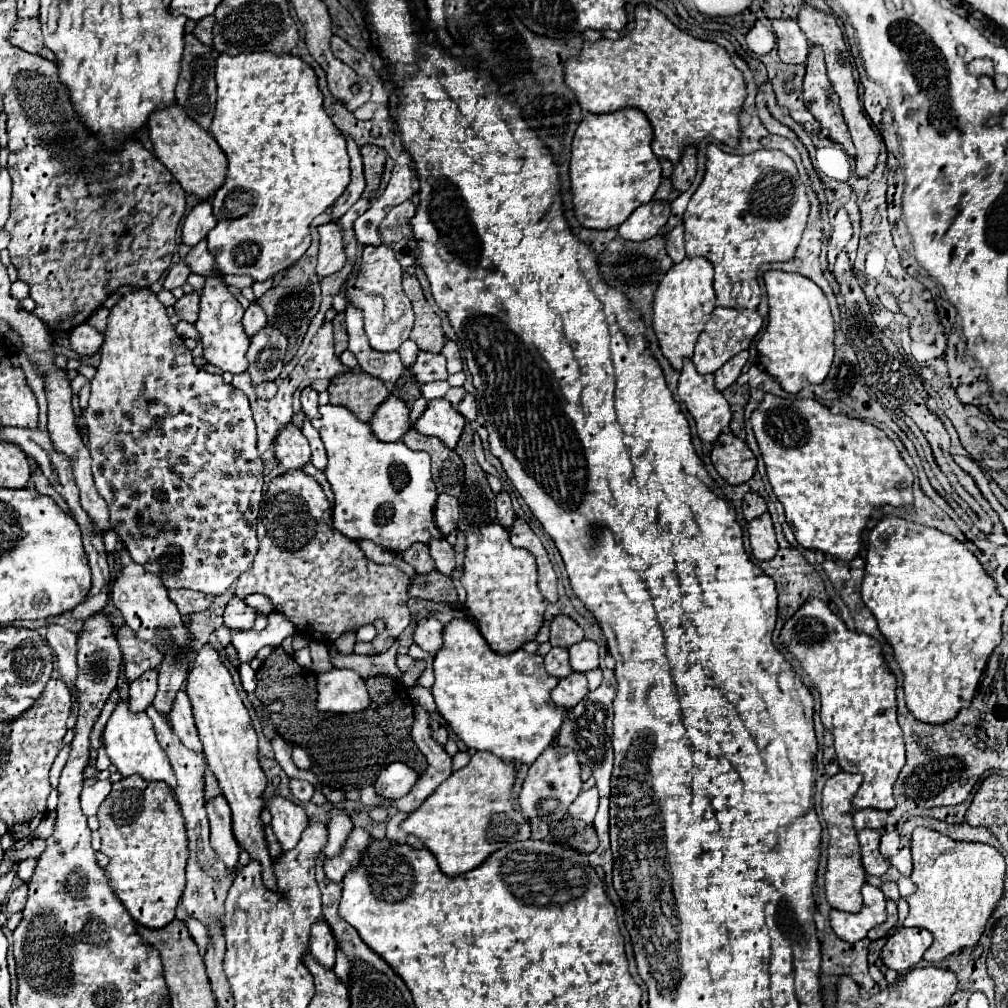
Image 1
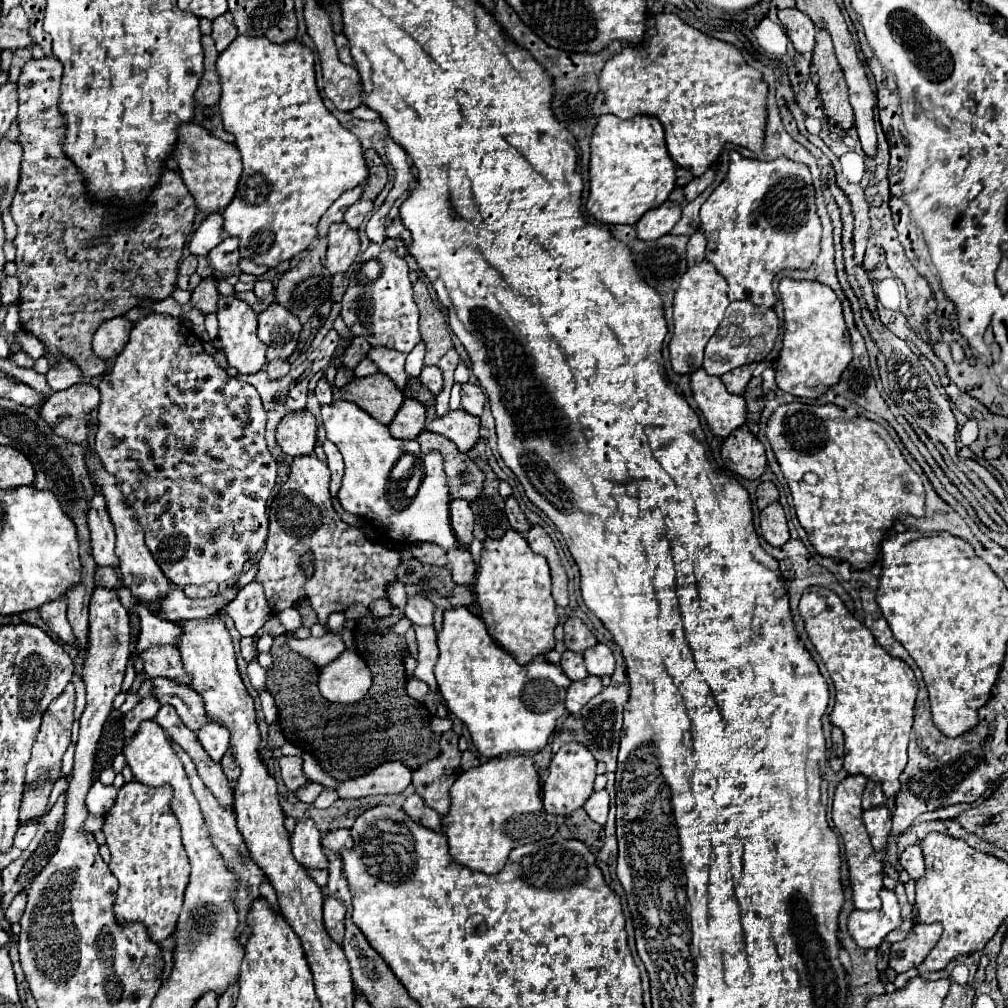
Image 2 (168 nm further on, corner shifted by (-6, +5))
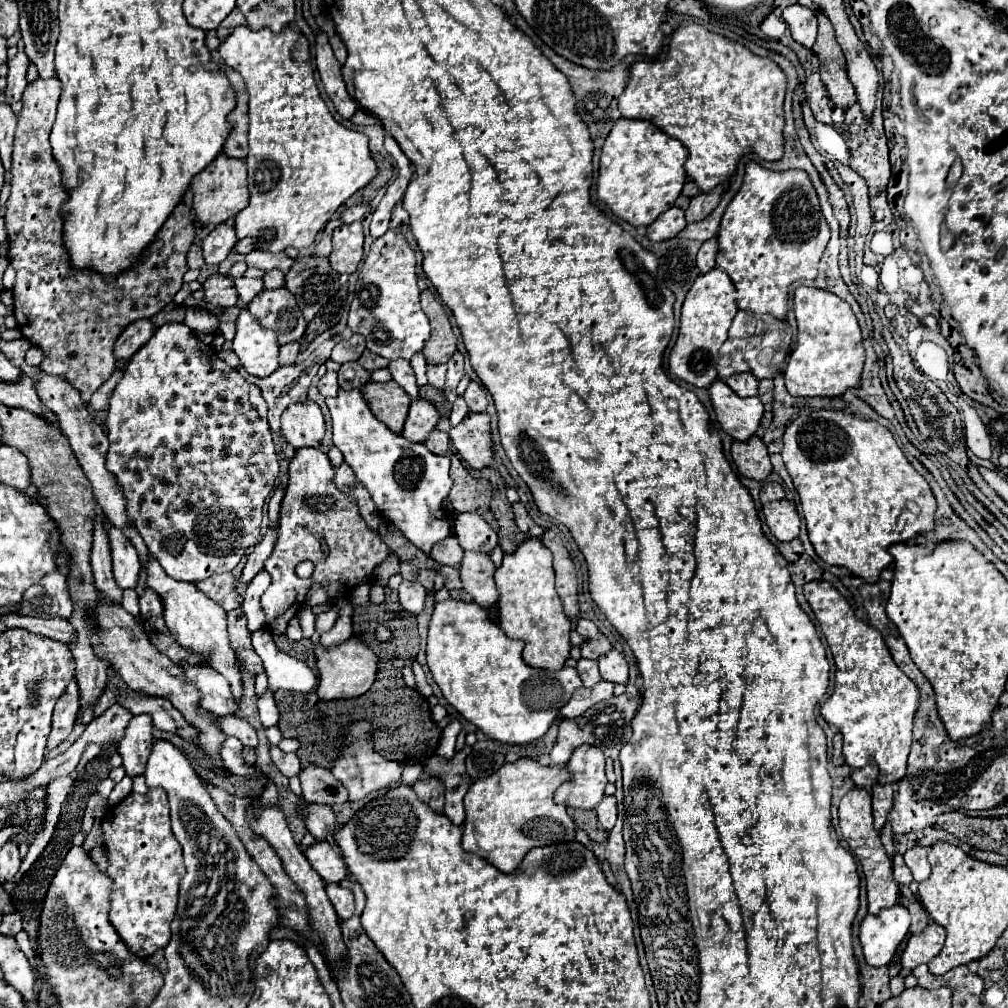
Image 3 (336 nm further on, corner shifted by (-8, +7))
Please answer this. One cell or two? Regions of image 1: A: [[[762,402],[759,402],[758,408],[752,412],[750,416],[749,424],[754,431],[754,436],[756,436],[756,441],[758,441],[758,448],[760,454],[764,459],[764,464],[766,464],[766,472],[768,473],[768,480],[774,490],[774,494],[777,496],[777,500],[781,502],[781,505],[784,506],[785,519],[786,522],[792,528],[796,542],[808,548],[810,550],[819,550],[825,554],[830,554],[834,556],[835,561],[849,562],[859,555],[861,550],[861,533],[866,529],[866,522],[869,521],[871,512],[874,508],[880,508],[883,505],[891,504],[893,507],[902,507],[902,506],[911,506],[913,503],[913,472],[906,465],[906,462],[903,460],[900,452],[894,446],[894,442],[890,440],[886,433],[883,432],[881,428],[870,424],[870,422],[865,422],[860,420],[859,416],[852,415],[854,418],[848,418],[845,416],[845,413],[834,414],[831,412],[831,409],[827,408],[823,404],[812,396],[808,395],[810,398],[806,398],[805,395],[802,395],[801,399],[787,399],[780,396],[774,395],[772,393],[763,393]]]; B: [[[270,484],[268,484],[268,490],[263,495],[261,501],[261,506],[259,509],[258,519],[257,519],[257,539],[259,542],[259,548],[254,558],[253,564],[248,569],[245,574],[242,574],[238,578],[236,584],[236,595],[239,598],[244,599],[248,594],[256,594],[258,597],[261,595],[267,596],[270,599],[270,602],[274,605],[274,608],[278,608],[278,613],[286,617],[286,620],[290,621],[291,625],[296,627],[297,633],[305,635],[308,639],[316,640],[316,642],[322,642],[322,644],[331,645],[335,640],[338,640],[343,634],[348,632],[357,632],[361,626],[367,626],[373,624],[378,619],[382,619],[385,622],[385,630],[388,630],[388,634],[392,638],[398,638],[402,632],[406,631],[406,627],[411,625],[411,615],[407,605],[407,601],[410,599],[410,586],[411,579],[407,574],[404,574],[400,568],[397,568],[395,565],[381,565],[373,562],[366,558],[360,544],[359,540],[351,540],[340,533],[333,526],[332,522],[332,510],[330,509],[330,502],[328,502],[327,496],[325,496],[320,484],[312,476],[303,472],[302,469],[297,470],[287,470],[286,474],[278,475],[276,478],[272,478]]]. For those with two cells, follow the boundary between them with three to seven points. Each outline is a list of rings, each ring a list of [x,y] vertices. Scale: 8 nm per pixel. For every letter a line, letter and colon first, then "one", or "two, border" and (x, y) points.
A: one
B: one

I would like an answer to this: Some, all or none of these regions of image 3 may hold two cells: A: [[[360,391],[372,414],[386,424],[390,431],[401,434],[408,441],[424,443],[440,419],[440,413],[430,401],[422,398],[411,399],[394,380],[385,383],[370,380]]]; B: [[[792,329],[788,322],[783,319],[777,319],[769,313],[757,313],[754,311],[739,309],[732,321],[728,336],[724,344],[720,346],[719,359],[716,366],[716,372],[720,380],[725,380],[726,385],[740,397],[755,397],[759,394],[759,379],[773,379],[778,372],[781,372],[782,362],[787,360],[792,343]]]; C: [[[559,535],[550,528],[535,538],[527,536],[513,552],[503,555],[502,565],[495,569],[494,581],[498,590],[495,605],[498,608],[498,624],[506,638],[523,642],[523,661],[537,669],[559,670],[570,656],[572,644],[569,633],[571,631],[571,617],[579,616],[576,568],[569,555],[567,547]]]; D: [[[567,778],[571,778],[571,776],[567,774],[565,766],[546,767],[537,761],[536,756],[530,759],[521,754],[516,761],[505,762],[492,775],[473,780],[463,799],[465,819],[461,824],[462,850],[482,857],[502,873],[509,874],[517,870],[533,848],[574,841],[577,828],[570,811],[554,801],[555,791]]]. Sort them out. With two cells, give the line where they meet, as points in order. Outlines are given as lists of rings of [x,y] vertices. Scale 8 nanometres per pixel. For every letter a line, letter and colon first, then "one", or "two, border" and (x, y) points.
A: two, border (413, 400), (408, 407), (401, 433)
B: two, border (758, 379), (750, 372), (743, 371), (734, 373), (725, 380)
C: two, border (539, 538), (552, 555), (555, 591), (562, 605), (563, 612), (569, 618)
D: one

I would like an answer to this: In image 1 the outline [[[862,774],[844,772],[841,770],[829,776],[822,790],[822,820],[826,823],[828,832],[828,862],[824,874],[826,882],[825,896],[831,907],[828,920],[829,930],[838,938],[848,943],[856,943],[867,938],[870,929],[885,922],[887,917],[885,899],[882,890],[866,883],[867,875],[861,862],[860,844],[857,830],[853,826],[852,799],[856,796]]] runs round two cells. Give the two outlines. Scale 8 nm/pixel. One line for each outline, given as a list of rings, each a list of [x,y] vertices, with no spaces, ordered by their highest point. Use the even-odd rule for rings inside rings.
[[[841,770],[829,776],[822,790],[822,820],[826,823],[828,832],[828,862],[824,874],[826,882],[825,896],[831,909],[857,913],[862,907],[861,888],[866,883],[867,875],[861,862],[860,844],[857,839],[857,830],[853,826],[852,799],[856,796],[862,774],[844,772]]]
[[[864,883],[861,893],[863,902],[859,912],[831,909],[829,914],[830,932],[848,943],[856,943],[867,938],[870,929],[881,925],[887,917],[887,900],[879,887]]]

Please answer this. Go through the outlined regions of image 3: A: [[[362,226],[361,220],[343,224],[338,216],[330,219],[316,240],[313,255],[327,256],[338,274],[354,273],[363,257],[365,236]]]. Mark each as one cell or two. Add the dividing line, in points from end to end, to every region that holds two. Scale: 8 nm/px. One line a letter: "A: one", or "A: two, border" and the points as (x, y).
A: two, border (342, 224), (332, 232), (332, 246), (328, 256)

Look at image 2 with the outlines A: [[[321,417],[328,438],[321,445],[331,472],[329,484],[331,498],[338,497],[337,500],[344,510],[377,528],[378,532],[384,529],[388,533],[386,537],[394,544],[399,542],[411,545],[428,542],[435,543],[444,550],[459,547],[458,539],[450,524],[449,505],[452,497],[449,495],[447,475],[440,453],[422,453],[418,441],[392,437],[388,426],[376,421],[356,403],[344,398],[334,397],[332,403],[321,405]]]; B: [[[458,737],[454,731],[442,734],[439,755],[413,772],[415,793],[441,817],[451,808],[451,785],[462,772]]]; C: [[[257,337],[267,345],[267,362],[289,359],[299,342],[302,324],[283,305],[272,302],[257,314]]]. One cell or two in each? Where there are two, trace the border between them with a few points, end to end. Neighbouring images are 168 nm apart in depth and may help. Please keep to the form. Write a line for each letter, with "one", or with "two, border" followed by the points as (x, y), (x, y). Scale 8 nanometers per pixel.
A: two, border (328, 440), (333, 442), (344, 464), (337, 496)
B: one
C: one

